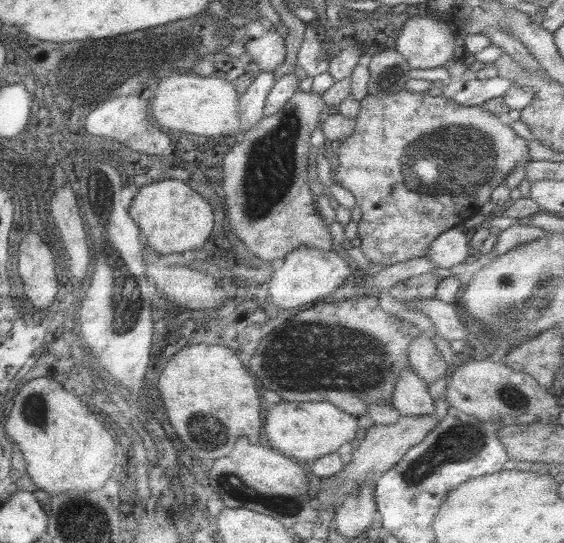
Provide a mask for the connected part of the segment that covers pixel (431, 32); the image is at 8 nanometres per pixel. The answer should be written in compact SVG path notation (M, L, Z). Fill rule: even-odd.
M432 16L408 18L395 39L395 50L407 61L409 69L434 69L445 66L448 59L453 60L461 53L457 34L450 30L442 19Z

